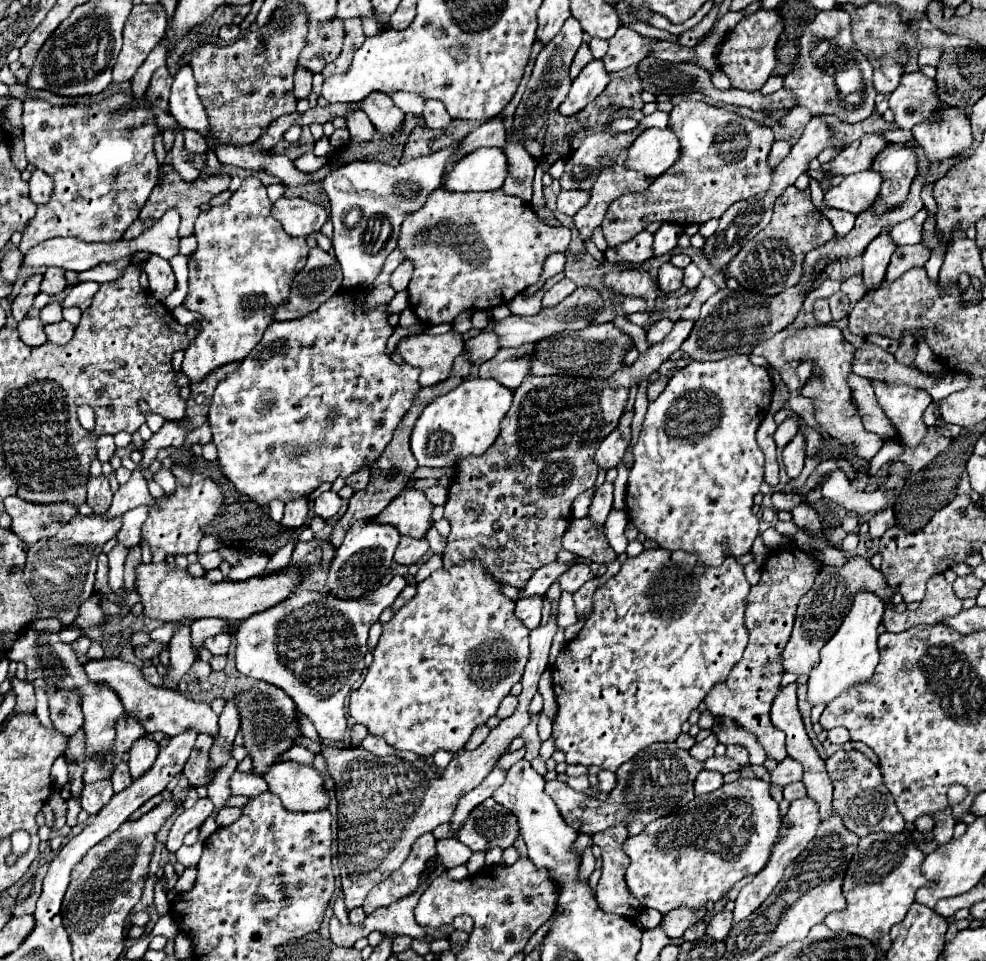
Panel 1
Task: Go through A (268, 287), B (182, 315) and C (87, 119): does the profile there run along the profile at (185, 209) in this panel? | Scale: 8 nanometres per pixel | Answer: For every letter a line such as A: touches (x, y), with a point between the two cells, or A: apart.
A: touches (195, 222)
B: apart
C: touches (149, 195)

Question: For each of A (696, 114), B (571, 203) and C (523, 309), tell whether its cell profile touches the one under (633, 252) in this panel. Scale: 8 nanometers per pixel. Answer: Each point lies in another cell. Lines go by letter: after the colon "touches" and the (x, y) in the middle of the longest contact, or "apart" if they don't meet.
A: touches (628, 239)
B: apart
C: apart

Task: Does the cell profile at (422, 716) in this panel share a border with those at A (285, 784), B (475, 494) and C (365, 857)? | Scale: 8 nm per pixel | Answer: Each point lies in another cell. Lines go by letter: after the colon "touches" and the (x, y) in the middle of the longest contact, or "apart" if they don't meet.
A: apart
B: touches (478, 562)
C: touches (528, 655)

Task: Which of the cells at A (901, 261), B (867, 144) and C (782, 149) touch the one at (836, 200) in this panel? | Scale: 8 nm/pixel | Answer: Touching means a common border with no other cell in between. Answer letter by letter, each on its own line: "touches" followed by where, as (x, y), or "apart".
A: apart
B: touches (857, 171)
C: apart

